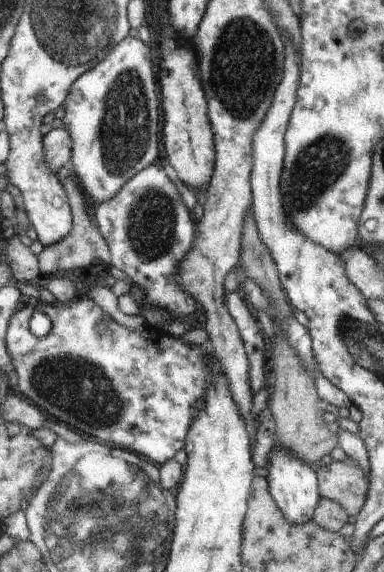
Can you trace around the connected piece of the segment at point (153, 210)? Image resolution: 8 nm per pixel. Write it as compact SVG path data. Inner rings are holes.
M150 165L136 173L134 177L124 183L115 197L102 201L91 212L98 231L109 248L110 262L107 266L123 271L131 285L141 290L146 304L164 309L172 320L180 320L196 311L197 302L192 297L184 296L180 291L180 285L176 285L178 263L190 251L190 245L194 241L195 219L193 213L183 203L176 185L170 181L163 167Z

